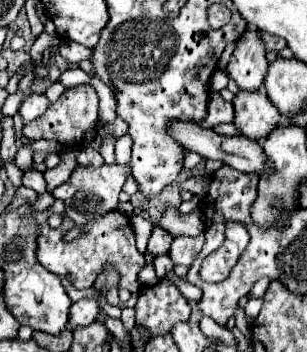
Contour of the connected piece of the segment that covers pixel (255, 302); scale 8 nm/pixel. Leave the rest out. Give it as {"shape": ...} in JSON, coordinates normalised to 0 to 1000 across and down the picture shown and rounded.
{"shape":[[[814,844],[808,866],[795,872],[808,912],[827,912],[827,906],[840,901],[840,884],[847,884],[847,872],[853,872],[853,844]]]}

